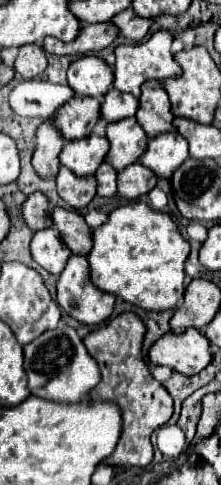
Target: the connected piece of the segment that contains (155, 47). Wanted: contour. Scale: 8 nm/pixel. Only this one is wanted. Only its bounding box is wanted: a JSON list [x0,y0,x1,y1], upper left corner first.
[114,31,182,97]

